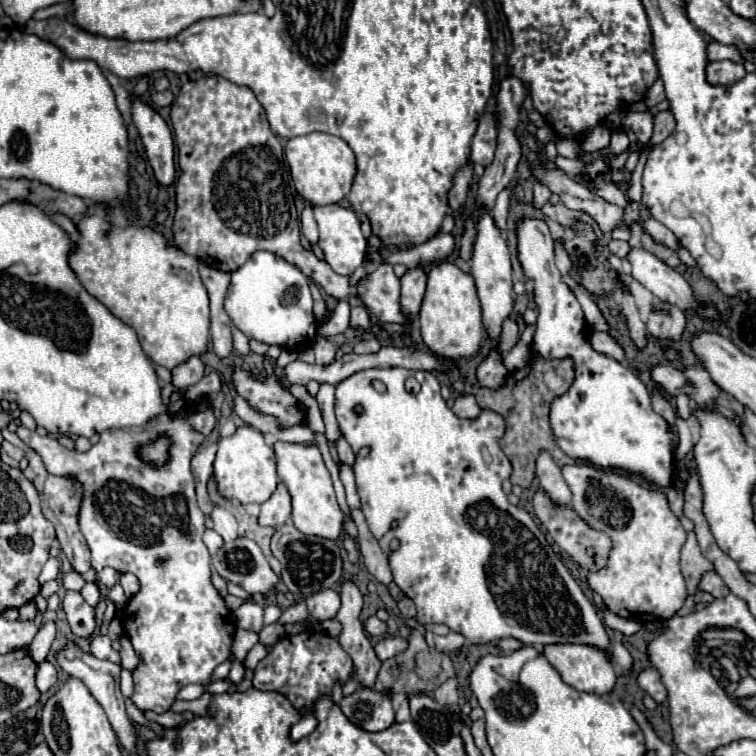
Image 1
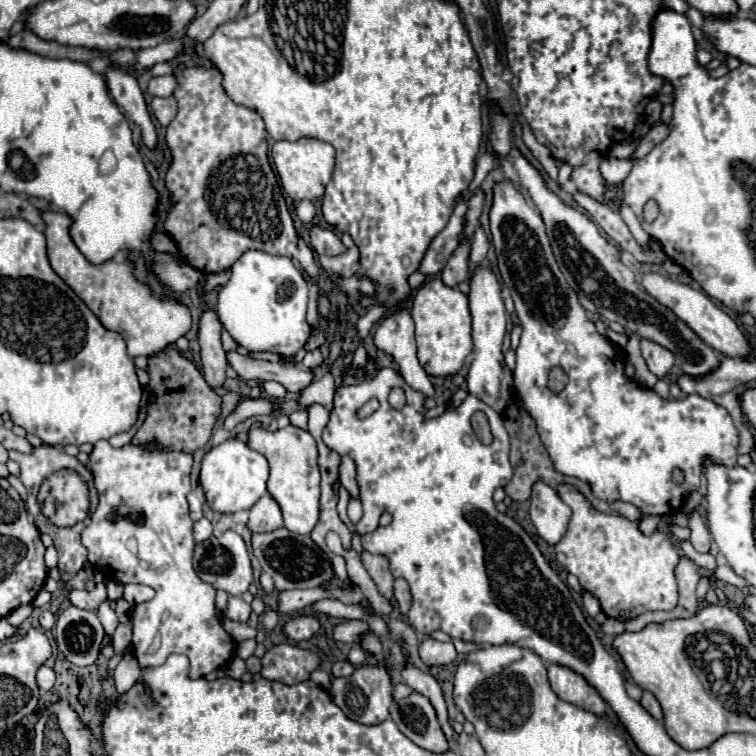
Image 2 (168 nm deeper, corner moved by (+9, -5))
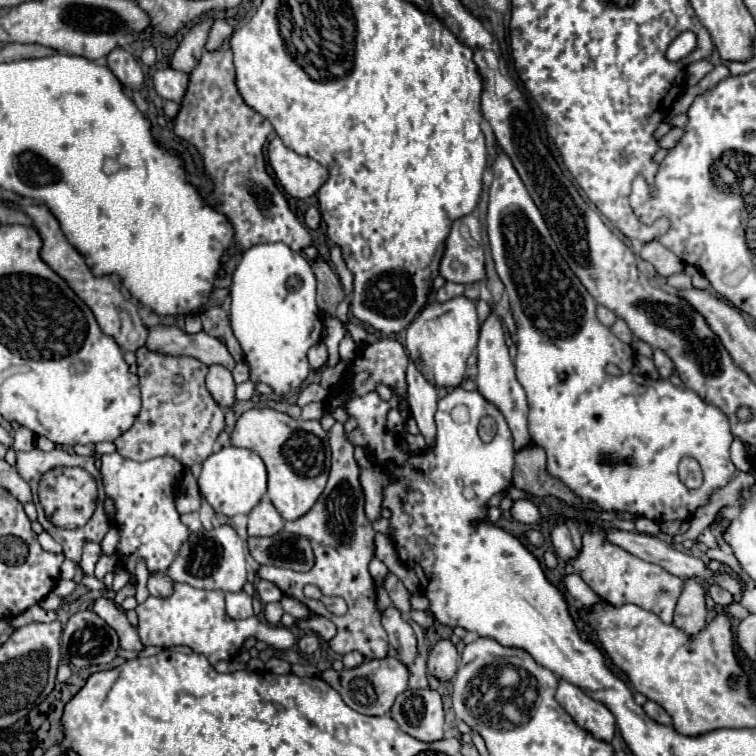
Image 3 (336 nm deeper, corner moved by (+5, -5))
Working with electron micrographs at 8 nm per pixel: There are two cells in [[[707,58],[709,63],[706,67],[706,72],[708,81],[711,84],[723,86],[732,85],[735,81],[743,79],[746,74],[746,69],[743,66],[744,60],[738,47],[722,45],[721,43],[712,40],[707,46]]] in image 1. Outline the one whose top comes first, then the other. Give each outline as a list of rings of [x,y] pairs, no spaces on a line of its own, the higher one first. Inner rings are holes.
[[[715,40],[708,43],[707,58],[709,62],[721,60],[731,60],[738,63],[744,62],[738,47],[722,45]]]
[[[731,60],[709,62],[706,67],[709,83],[726,86],[743,79],[746,74],[743,64],[744,62],[738,63]]]

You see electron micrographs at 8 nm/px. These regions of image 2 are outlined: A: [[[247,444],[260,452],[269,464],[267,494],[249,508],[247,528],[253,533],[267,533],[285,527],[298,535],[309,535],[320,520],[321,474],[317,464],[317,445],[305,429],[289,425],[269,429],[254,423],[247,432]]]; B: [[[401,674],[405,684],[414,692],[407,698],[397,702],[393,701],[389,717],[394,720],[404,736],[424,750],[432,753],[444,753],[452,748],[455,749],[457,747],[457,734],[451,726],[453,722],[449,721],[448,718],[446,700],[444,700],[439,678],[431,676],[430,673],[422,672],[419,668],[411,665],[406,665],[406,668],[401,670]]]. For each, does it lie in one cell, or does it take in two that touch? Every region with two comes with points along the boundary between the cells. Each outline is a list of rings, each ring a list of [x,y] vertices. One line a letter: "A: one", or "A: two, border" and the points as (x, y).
A: two, border (267, 493), (280, 508), (284, 526)
B: two, border (414, 691), (421, 693), (429, 701), (436, 714), (440, 729), (452, 747)

